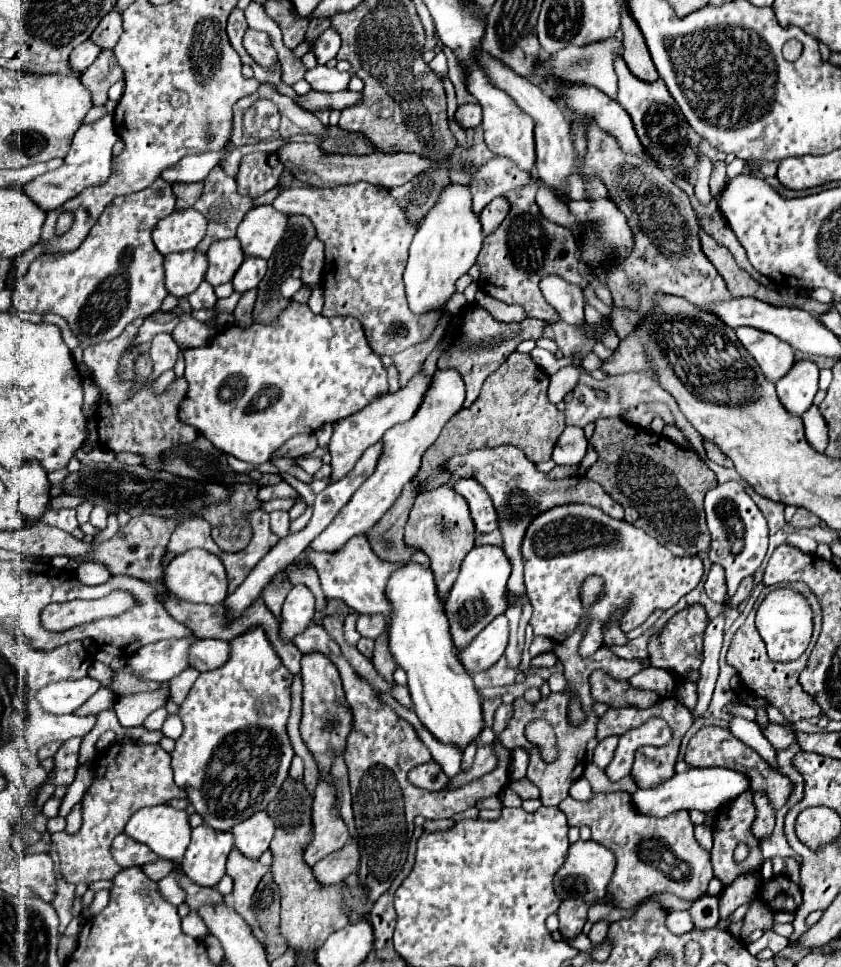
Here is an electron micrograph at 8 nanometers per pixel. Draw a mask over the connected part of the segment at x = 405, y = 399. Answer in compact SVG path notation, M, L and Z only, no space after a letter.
M418 372L404 388L400 388L398 392L394 394L386 394L374 402L370 402L366 408L362 408L360 412L356 412L354 416L348 416L346 420L338 420L334 422L334 434L332 434L332 440L330 440L330 456L332 456L332 474L330 474L330 484L342 480L352 468L354 464L360 460L362 452L370 446L370 444L376 444L386 430L390 430L394 424L400 424L400 422L406 422L414 416L414 412L418 410L420 402L422 402L422 396L426 392L430 384L430 378L426 378L422 372Z

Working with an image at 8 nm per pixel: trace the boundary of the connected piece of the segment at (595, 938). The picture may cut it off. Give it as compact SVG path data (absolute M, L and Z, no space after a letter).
M602 920L593 924L592 930L590 930L590 934L588 934L588 938L592 940L592 942L603 942L606 938L609 924L608 922Z

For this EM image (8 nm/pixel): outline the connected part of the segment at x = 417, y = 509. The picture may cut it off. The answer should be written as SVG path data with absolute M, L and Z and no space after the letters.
M444 484L436 490L426 490L416 496L404 538L410 546L418 546L430 556L430 568L436 576L436 588L440 594L446 594L458 576L464 556L474 548L474 534L476 528L470 518L466 500L460 494L456 494L448 484Z

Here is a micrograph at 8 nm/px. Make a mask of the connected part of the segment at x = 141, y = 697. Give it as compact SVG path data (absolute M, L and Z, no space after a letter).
M162 682L160 688L154 692L140 692L140 694L118 698L114 710L122 726L126 728L140 726L148 718L148 714L152 714L154 710L166 704L168 696L170 696L170 682Z

